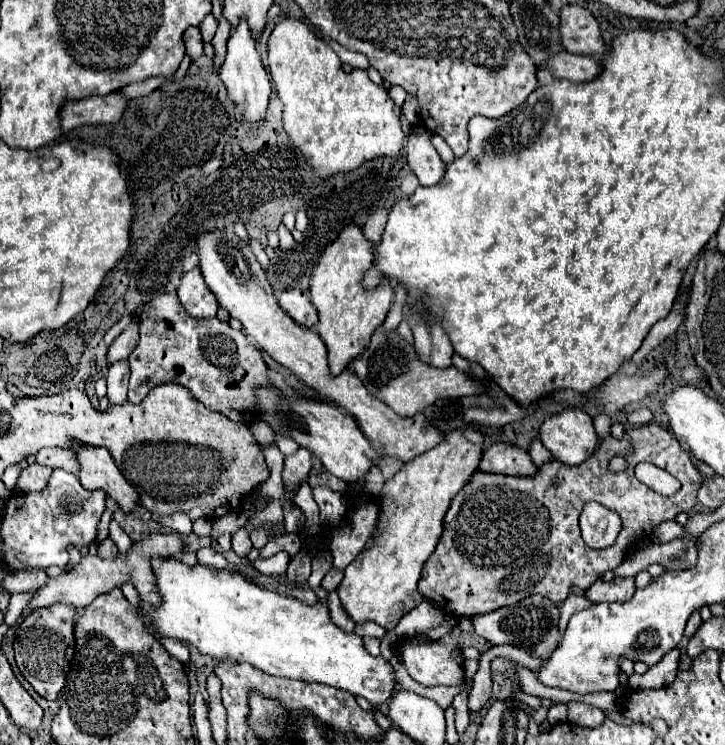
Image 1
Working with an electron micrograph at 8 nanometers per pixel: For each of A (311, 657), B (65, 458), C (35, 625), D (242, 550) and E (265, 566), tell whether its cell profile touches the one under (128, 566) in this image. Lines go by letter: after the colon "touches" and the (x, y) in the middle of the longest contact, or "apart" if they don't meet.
A: touches (154, 578)
B: apart
C: touches (57, 603)
D: apart
E: apart

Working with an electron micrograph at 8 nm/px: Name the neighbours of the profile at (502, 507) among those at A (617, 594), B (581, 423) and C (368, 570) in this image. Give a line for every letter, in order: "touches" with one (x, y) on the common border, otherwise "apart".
A: touches (592, 583)
B: touches (578, 463)
C: touches (425, 563)

